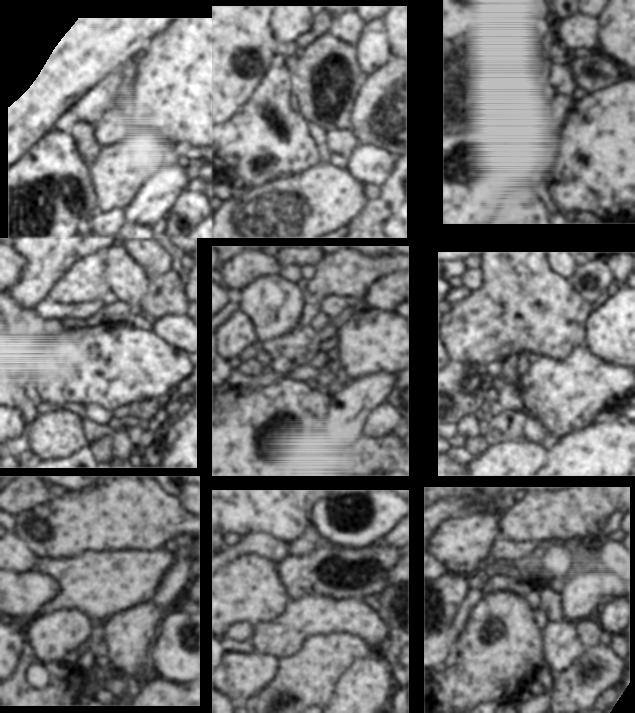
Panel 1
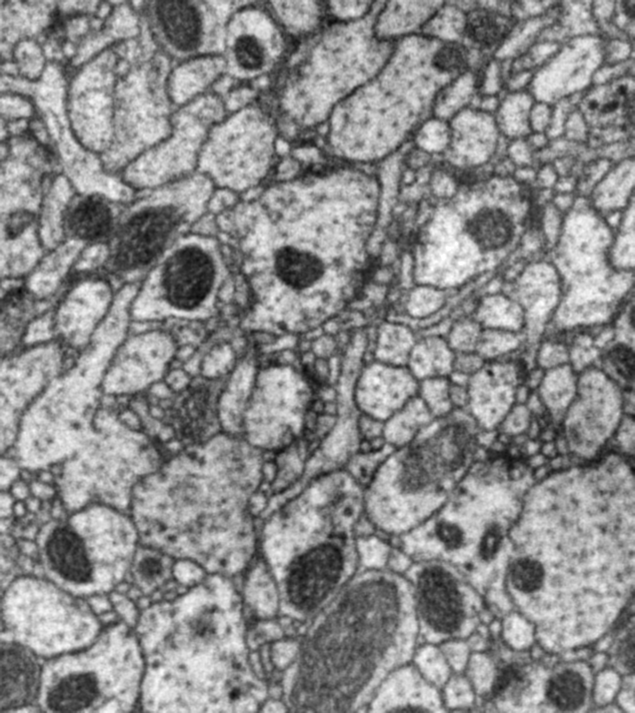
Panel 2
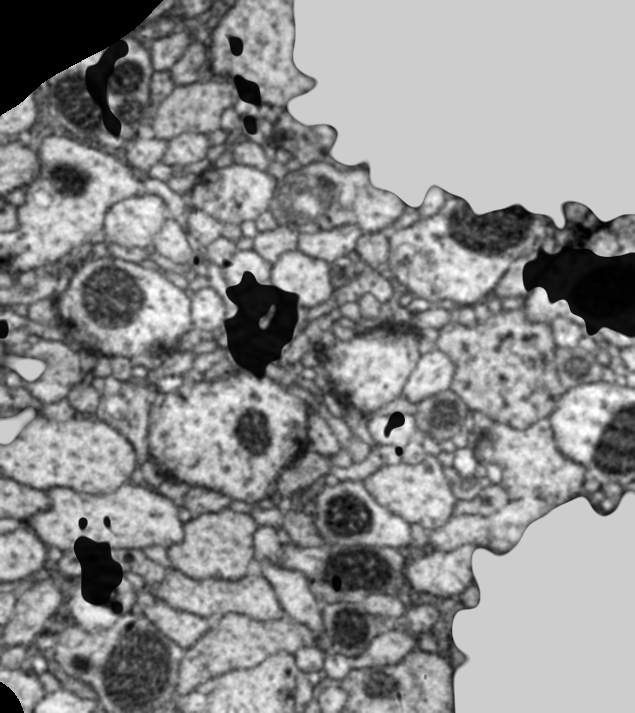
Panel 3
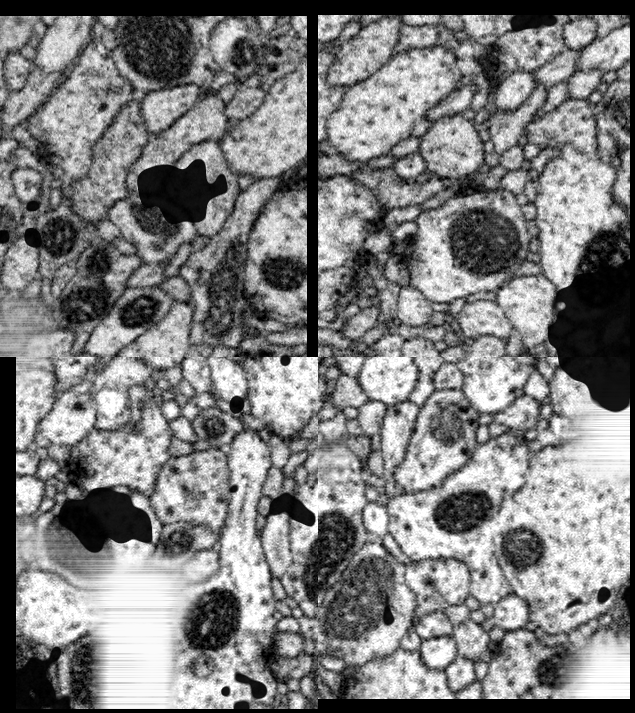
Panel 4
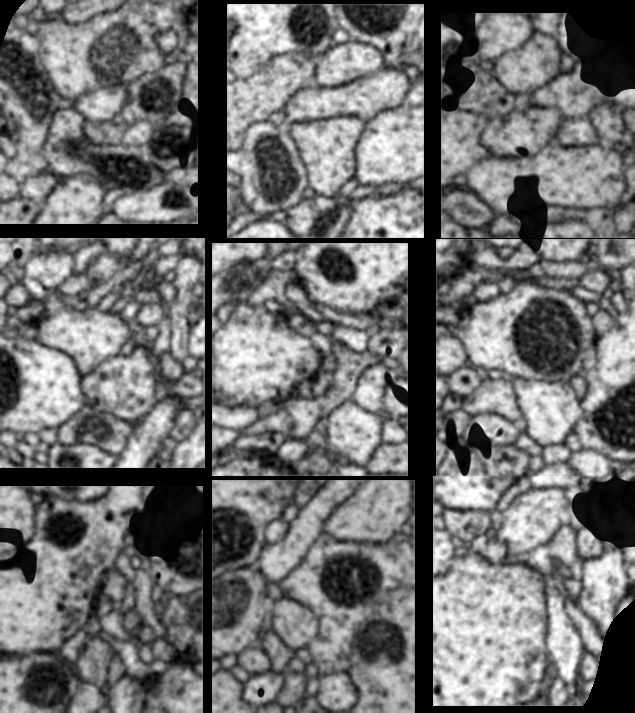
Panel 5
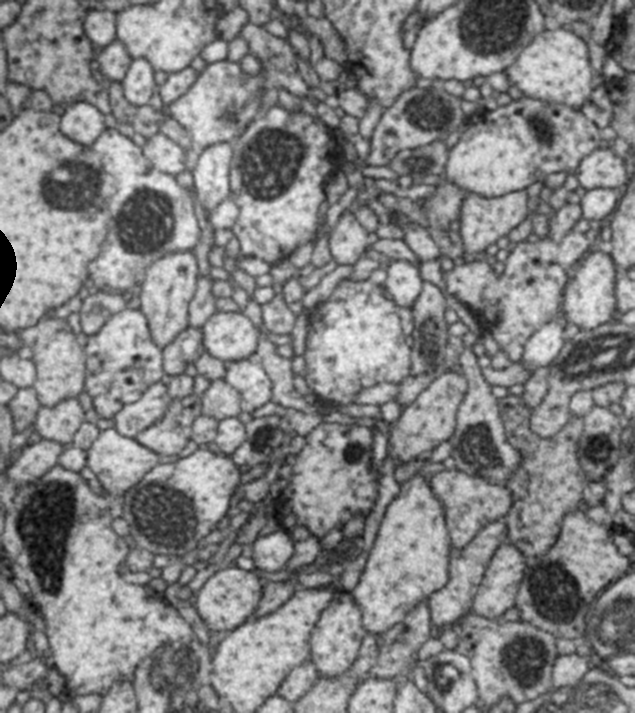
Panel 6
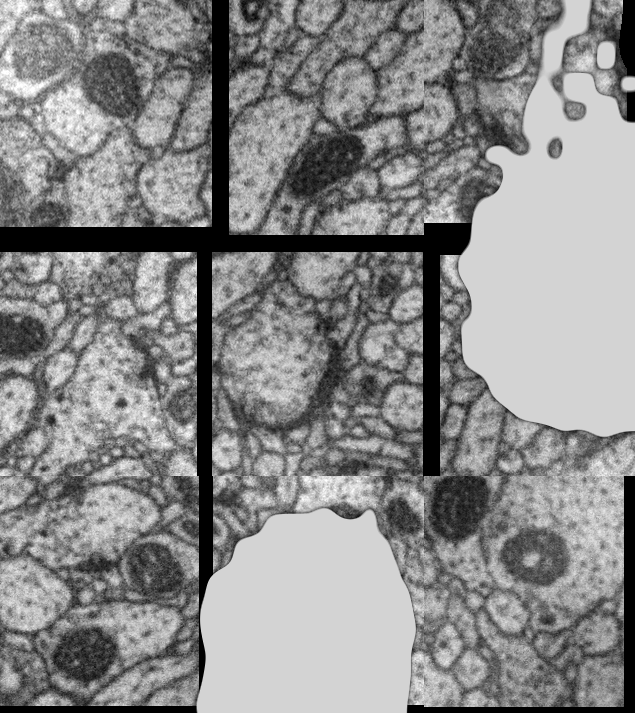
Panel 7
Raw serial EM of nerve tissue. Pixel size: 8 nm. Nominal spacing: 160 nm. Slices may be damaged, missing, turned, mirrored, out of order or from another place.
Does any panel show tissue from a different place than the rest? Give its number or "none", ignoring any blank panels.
none

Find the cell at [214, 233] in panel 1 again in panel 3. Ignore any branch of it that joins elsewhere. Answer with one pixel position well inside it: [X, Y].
[270, 244]

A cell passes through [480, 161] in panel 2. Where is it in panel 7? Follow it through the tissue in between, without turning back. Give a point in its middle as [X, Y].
[427, 112]

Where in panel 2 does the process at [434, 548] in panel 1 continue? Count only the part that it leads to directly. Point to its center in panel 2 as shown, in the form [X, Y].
[82, 308]

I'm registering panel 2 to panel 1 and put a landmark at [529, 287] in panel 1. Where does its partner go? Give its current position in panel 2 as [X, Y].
[198, 534]

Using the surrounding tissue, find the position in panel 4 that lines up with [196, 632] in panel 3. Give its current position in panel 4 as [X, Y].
[158, 110]

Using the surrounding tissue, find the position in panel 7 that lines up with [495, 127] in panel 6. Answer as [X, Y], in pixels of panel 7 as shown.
[95, 549]

